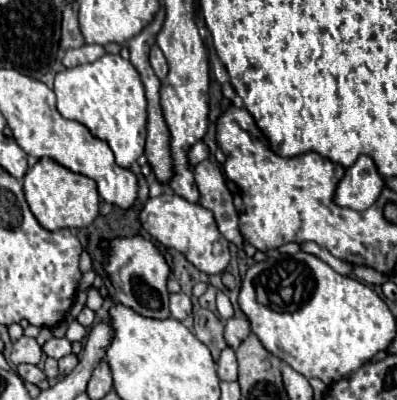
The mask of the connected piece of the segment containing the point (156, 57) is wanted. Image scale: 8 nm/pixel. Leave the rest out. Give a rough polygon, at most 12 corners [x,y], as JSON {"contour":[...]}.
{"contour":[[151,46],[149,60],[157,78],[167,76],[167,62],[159,46]]}

